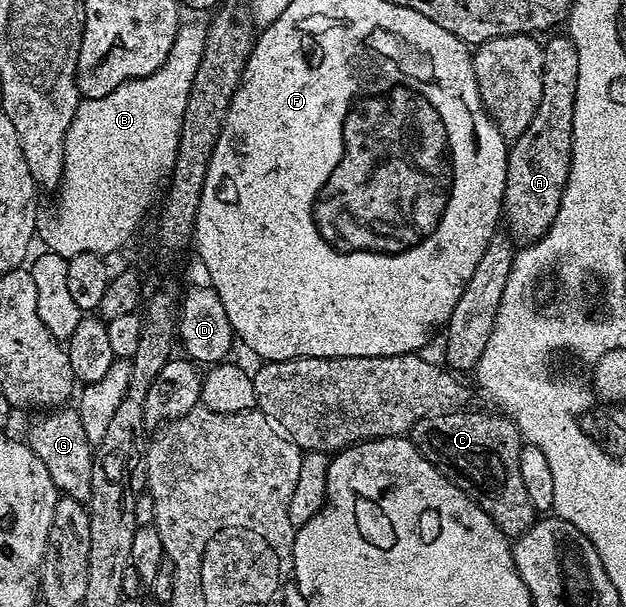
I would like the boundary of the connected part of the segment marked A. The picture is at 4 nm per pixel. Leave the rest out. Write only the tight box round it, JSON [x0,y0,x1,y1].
[502,35,578,245]

